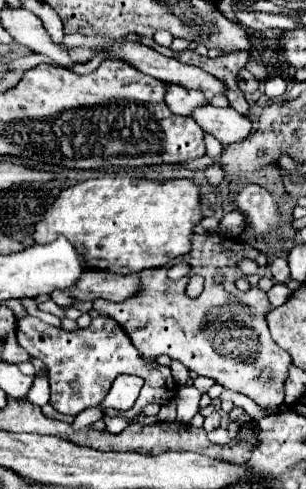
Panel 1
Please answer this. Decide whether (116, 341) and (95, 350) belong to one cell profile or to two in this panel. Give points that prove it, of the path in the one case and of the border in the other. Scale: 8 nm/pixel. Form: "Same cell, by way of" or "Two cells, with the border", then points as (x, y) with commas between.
Same cell, by way of (106, 348)

